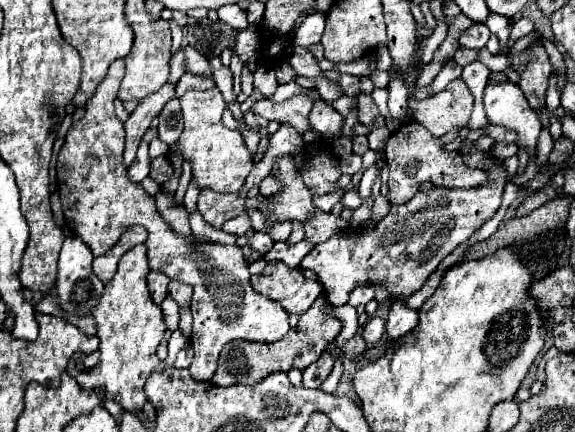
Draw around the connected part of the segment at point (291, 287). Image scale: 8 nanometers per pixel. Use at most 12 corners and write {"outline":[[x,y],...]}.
{"outline":[[268,262],[252,288],[304,314],[320,296],[300,268]]}

